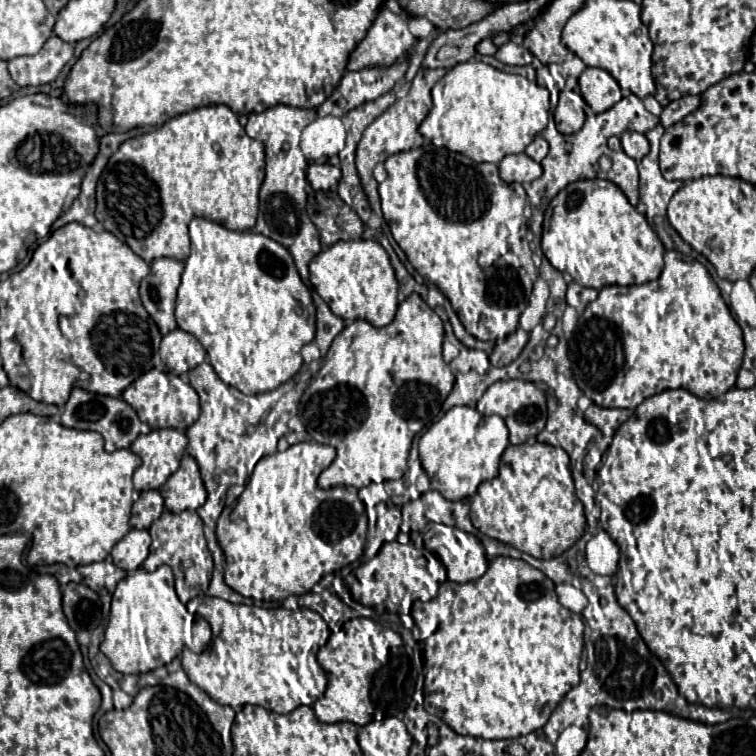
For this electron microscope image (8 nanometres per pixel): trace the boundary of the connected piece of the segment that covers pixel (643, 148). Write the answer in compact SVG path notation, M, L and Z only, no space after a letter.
M623 132L621 134L621 144L623 144L623 152L627 156L631 156L633 160L641 160L645 154L649 154L649 140L645 138L645 134L639 132Z

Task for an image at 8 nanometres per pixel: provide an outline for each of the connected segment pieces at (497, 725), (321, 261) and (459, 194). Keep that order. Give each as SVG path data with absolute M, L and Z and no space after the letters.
M497 556L489 562L489 568L485 572L485 576L473 580L473 582L465 582L465 584L457 584L447 580L445 584L441 584L441 592L437 594L437 598L429 600L429 602L415 601L411 608L411 616L415 620L415 626L418 628L419 636L413 636L417 642L425 641L421 654L425 654L425 662L423 662L423 670L427 668L427 674L423 674L423 708L429 714L435 714L439 718L443 718L457 734L463 736L475 736L475 738L489 738L489 740L511 740L511 738L519 738L525 736L533 730L539 730L545 726L545 722L549 720L551 712L557 708L557 704L563 700L563 696L579 684L579 662L581 662L581 652L583 652L583 618L575 612L569 612L567 608L563 608L557 600L555 594L555 584L537 568L533 568L531 564L527 564L525 560L515 560L509 556Z
M351 240L335 242L321 250L309 264L311 284L317 294L329 304L331 312L343 320L363 318L369 324L381 328L393 322L397 312L397 278L389 262L387 252L375 240Z
M433 146L393 154L385 160L385 170L387 178L379 184L383 216L389 228L393 226L391 234L413 268L449 298L461 324L477 340L497 340L513 334L521 312L527 308L533 282L539 276L525 238L525 188L503 182L497 164L477 164L463 154Z

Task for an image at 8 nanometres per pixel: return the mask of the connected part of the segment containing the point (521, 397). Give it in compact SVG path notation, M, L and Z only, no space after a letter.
M507 380L507 382L495 382L493 386L487 388L487 392L481 396L477 402L477 410L481 416L501 416L509 428L509 442L511 444L523 444L531 436L537 436L547 422L547 404L545 404L545 394L535 388L533 382L527 380Z

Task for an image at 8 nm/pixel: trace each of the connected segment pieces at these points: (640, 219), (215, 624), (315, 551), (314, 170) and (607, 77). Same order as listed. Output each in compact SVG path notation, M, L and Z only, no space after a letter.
M579 180L563 188L549 204L551 216L543 222L543 254L559 270L567 272L577 284L589 288L603 288L611 284L629 286L657 280L663 270L663 242L649 226L647 218L639 214L627 200L627 196L609 180Z
M201 594L187 608L205 618L213 630L211 646L195 654L183 650L181 664L201 690L215 702L241 710L243 704L257 704L267 710L287 714L297 706L311 706L324 695L327 675L316 659L317 650L325 646L329 628L325 620L309 610L287 610L231 604L221 598Z
M299 442L299 444L293 444L289 446L285 452L277 452L277 454L271 454L271 456L263 456L255 470L253 470L253 476L249 476L249 482L243 490L243 494L237 498L235 504L226 506L225 510L221 512L219 520L217 520L217 542L225 554L225 562L227 562L227 568L225 568L225 582L229 588L233 588L235 592L247 596L247 598L253 598L254 601L267 601L267 602L281 602L289 596L301 596L301 594L307 594L311 592L311 588L325 576L327 572L327 562L333 562L335 570L337 568L343 568L351 562L355 562L361 554L363 554L363 548L365 548L365 536L367 536L367 514L365 514L365 504L359 500L357 496L357 490L355 488L329 488L329 490L323 490L317 486L317 478L319 474L333 462L335 458L335 448L333 446L325 446L325 444L313 444L313 442Z
M311 164L307 170L307 180L313 190L329 190L341 180L341 170L331 164Z
M585 68L579 76L579 88L581 96L595 114L609 110L621 100L621 88L617 80L601 68Z

